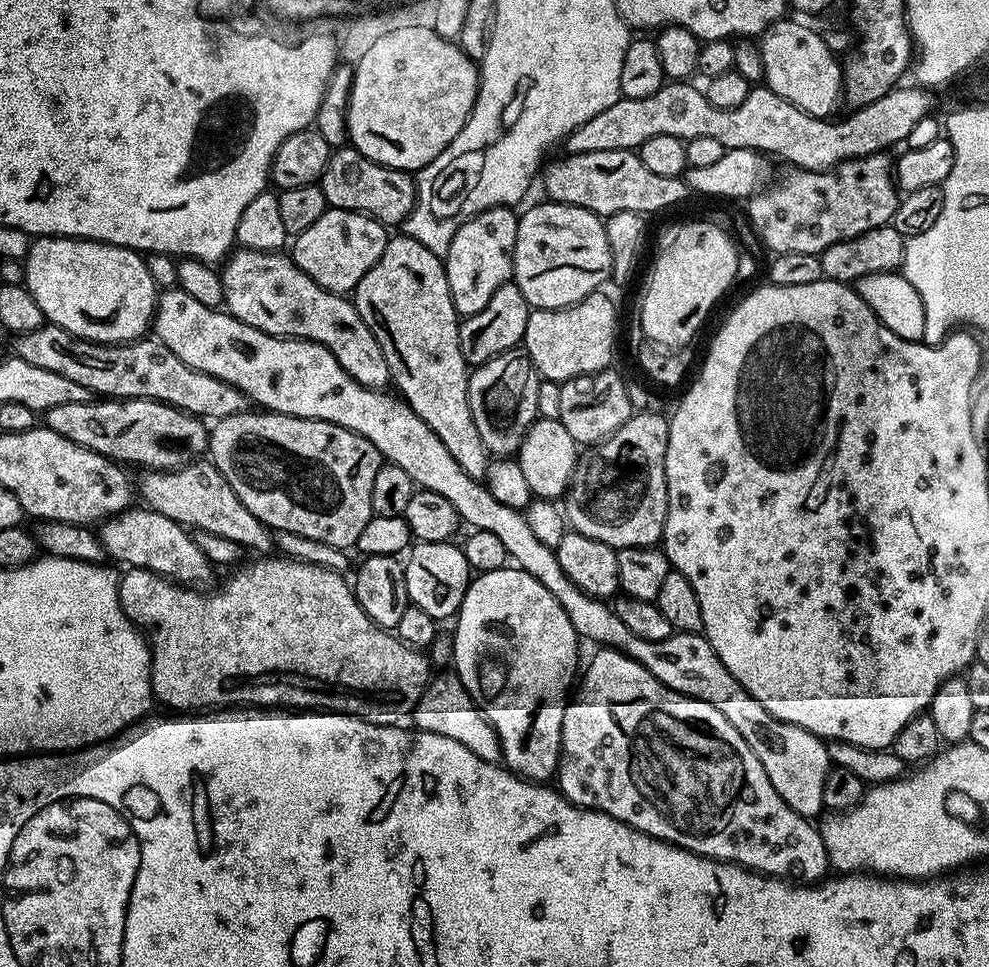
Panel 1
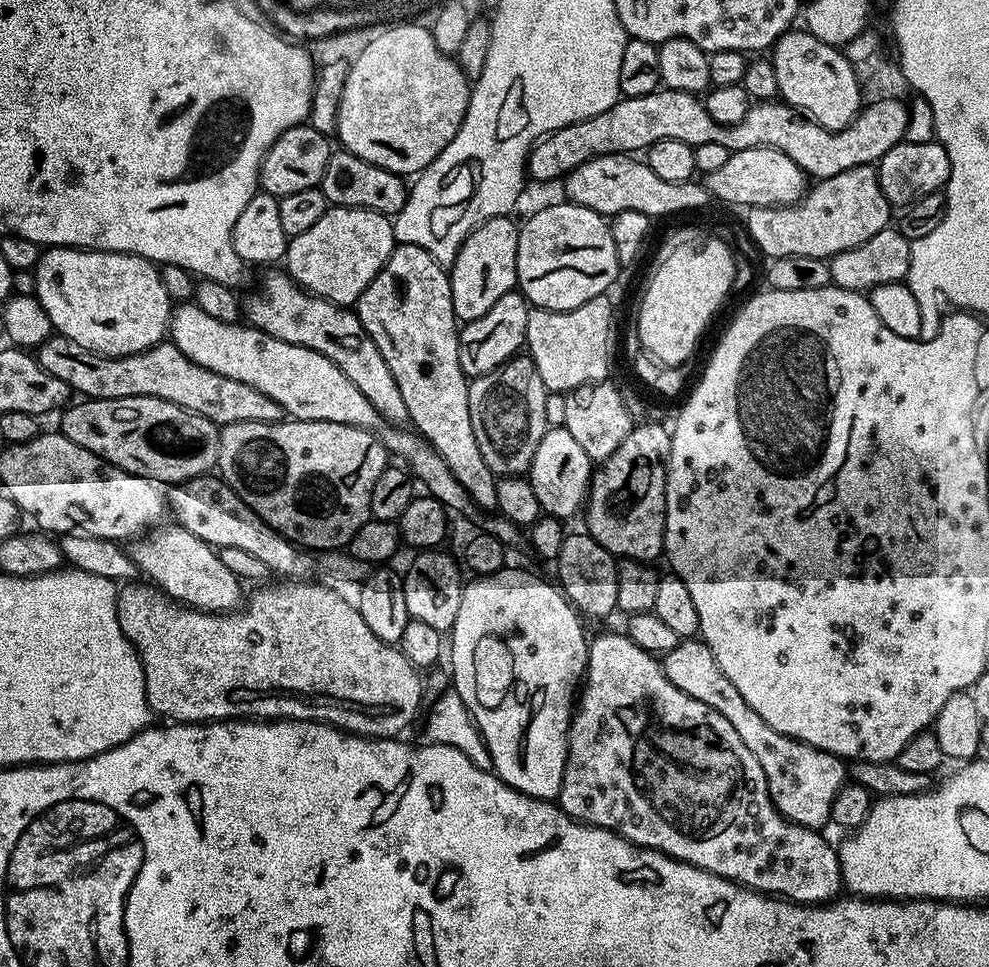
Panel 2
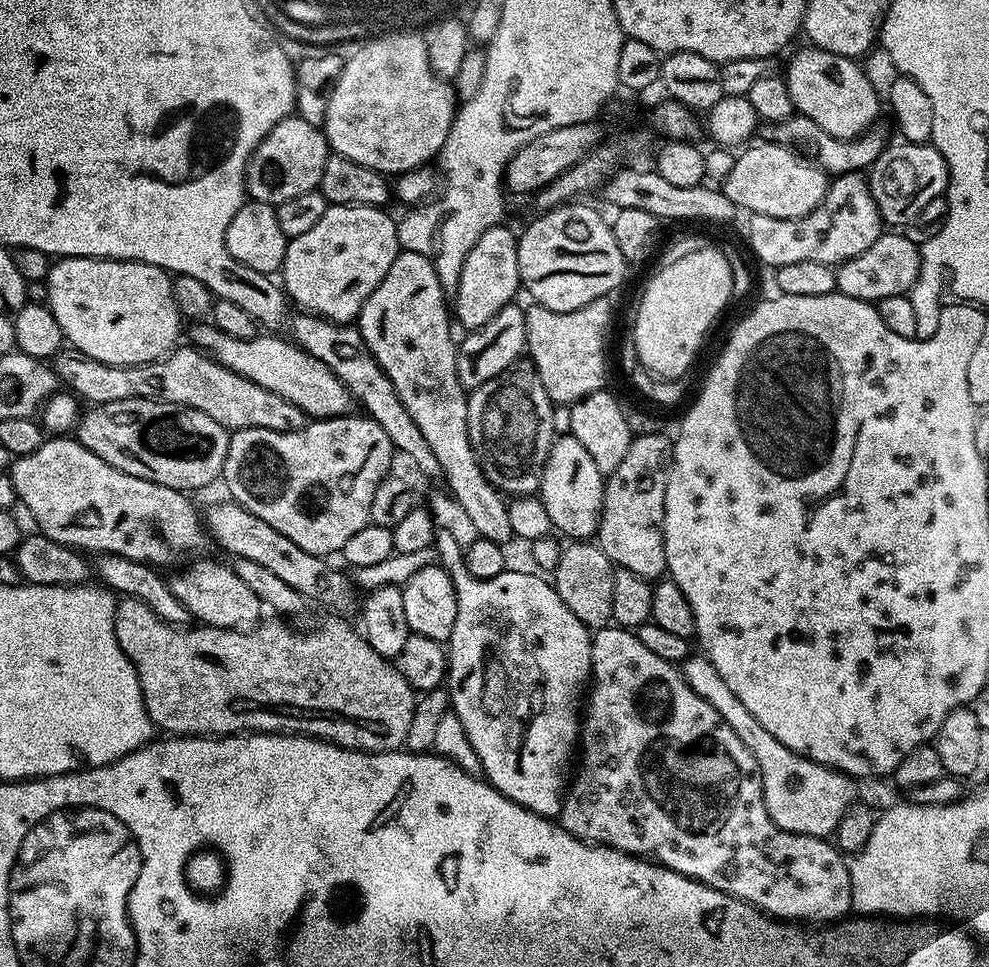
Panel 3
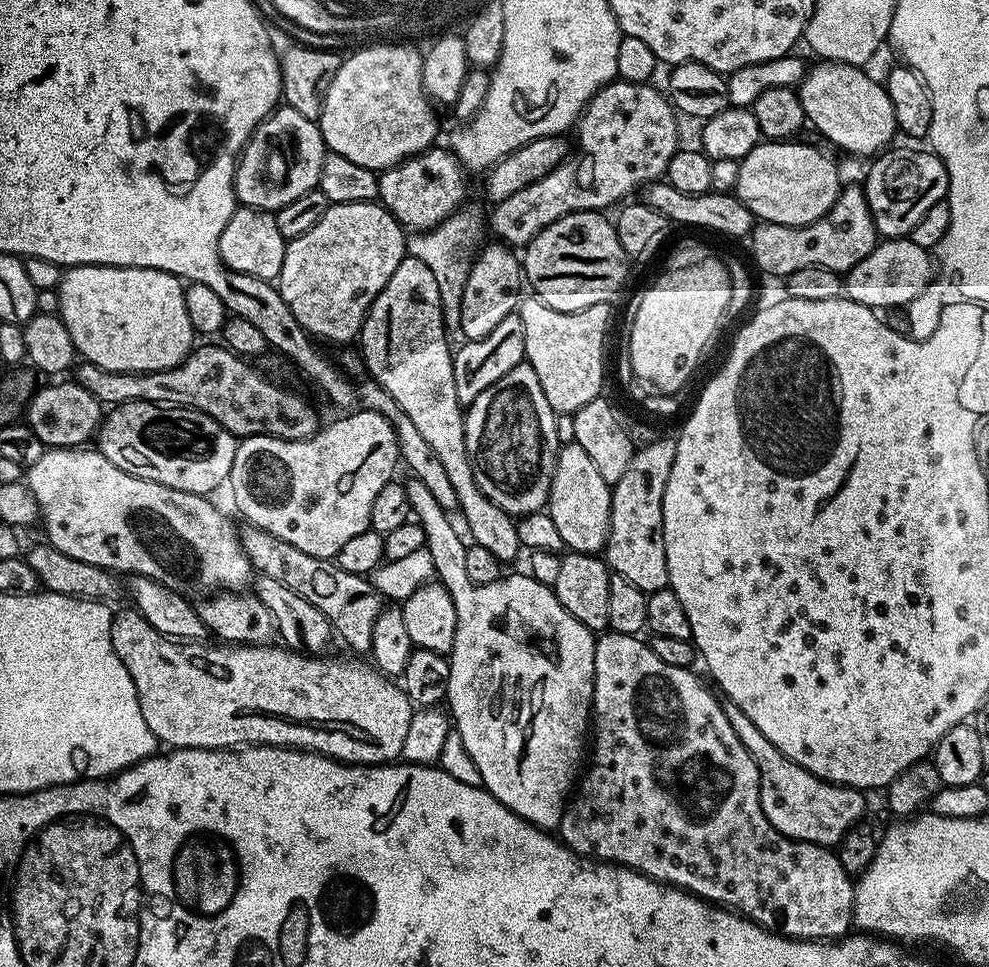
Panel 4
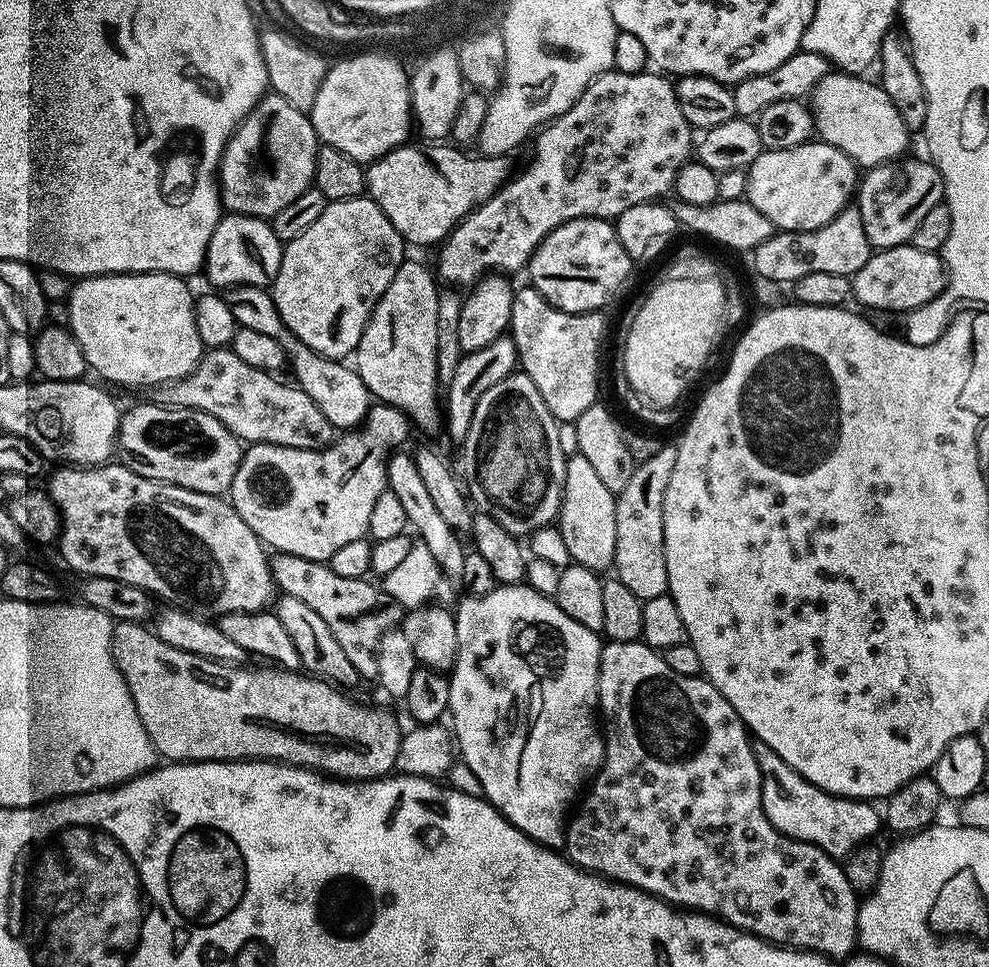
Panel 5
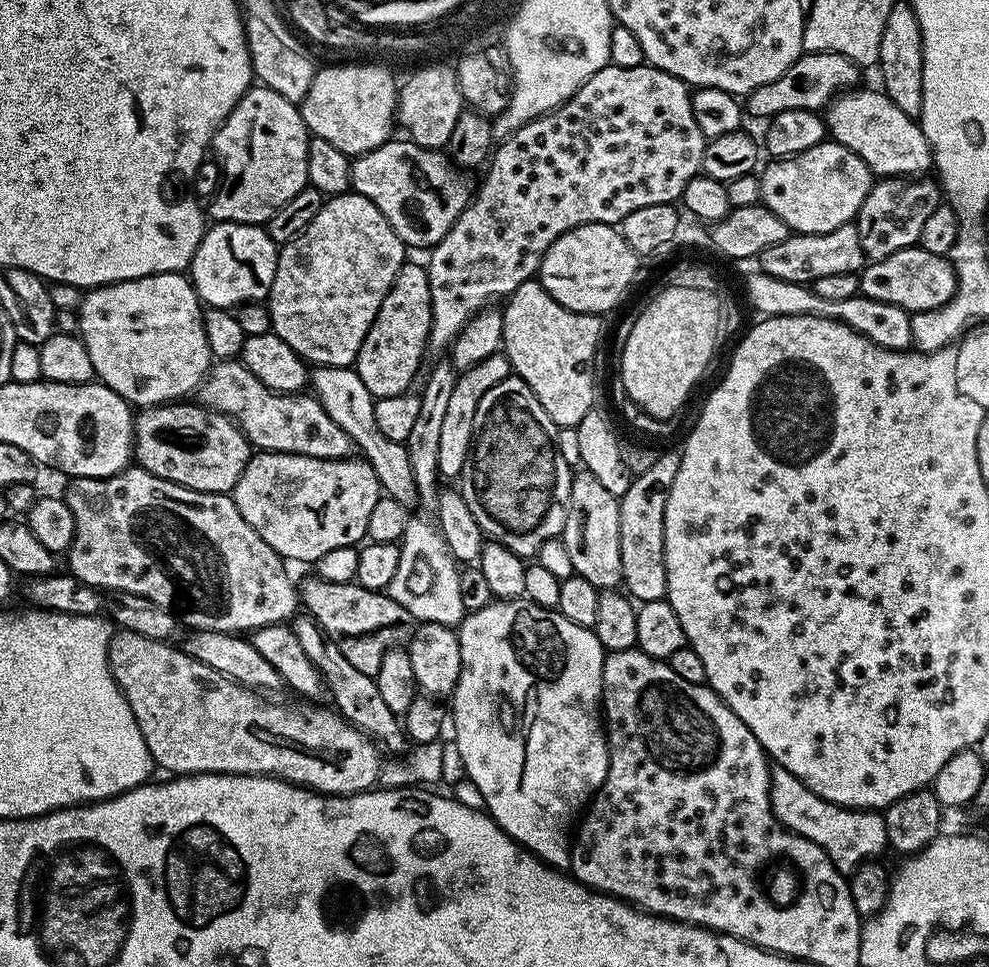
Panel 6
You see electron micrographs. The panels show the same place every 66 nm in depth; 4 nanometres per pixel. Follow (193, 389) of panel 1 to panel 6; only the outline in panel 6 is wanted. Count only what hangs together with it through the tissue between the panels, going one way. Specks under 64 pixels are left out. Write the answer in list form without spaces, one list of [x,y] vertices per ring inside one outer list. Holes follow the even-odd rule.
[[[239,359],[216,360],[200,381],[194,396],[211,412],[230,417],[253,449],[327,460],[345,459],[351,453],[348,451],[353,451],[354,445],[346,430],[332,421],[315,395],[270,390],[262,386],[262,382],[258,382],[258,378],[254,378]]]

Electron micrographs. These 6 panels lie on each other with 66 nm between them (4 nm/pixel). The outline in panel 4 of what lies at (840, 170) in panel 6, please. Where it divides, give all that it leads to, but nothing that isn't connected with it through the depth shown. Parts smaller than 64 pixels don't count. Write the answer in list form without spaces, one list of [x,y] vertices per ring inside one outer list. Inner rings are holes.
[[[761,142],[740,160],[734,195],[752,211],[757,221],[801,228],[810,222],[818,222],[818,218],[825,216],[839,198],[842,187],[839,166],[822,149],[796,143],[800,142]]]

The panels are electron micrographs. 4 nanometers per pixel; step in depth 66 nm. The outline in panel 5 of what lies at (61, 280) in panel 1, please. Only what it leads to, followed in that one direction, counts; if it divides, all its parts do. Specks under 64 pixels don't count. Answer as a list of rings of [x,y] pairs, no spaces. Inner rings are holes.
[[[123,272],[113,276],[85,276],[77,279],[73,283],[71,292],[68,293],[67,306],[69,308],[69,322],[67,327],[72,336],[82,346],[85,365],[92,368],[101,376],[101,381],[109,385],[121,384],[124,388],[145,388],[151,390],[162,384],[172,384],[175,380],[186,378],[196,369],[200,357],[204,355],[206,349],[202,338],[198,338],[198,326],[194,326],[194,292],[188,289],[189,281],[179,276],[171,276],[169,272]]]

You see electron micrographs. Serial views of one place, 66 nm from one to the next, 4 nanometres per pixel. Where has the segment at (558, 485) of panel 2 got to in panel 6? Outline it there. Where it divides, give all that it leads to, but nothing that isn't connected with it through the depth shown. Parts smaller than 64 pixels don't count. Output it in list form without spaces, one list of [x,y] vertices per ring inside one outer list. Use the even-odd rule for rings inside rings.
[[[580,470],[573,475],[562,539],[570,553],[575,575],[592,583],[597,590],[621,587],[620,502],[617,496],[606,490],[606,486],[602,486],[602,482],[598,482],[598,478],[594,478],[594,474]]]

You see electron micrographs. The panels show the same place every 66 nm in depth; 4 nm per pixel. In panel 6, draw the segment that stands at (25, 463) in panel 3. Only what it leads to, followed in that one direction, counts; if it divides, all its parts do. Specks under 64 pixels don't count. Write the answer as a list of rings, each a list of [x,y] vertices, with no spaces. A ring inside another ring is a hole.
[[[129,466],[116,476],[107,476],[104,480],[77,476],[71,481],[68,493],[63,493],[62,499],[68,503],[70,514],[74,516],[74,538],[68,547],[67,571],[86,584],[97,590],[113,592],[129,592],[138,594],[142,598],[150,598],[158,607],[177,612],[184,620],[192,623],[193,629],[202,632],[229,632],[231,634],[251,634],[258,628],[265,628],[271,624],[282,624],[291,621],[298,612],[298,588],[288,577],[285,561],[267,542],[255,532],[242,518],[238,506],[232,501],[231,495],[222,492],[195,492],[189,488],[178,486],[169,480],[158,478],[139,466]]]

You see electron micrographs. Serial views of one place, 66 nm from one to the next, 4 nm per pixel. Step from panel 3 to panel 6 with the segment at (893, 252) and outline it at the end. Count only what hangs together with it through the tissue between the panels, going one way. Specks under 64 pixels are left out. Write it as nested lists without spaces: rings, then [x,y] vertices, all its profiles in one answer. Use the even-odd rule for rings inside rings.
[[[913,246],[890,254],[890,258],[873,260],[859,273],[860,295],[878,302],[890,302],[907,312],[929,312],[946,306],[956,293],[956,271],[948,256],[930,254]]]

